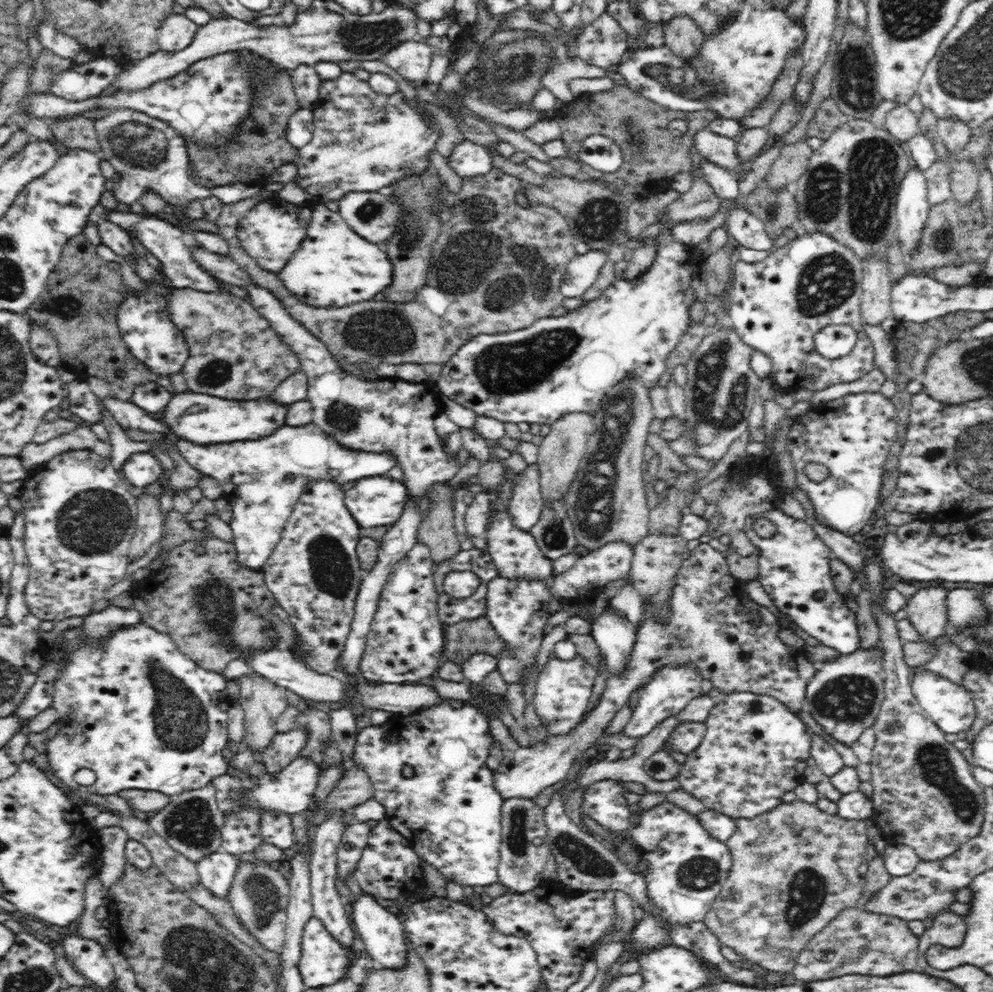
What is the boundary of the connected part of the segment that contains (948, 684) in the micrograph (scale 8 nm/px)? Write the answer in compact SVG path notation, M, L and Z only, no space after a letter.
M921 671L911 680L911 690L920 707L940 730L946 734L957 734L970 730L976 719L975 705L966 688L930 671Z

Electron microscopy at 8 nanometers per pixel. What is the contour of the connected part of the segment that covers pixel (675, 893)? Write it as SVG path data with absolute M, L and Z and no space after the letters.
M668 801L640 812L639 825L631 823L627 831L630 839L637 843L641 858L646 860L646 872L642 872L642 876L646 881L648 897L656 907L654 914L644 911L643 919L637 922L632 930L631 939L627 941L628 951L631 949L634 952L642 952L646 948L652 950L661 947L662 944L668 945L664 938L669 938L670 931L665 925L672 923L691 925L693 922L702 921L720 894L733 862L730 849L725 842L708 834L696 816Z

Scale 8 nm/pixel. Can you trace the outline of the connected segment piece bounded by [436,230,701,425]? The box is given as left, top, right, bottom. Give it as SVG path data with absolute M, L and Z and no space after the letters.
M662 231L657 238L651 239L658 243L656 248L656 257L650 267L640 273L632 280L617 278L613 283L604 288L602 295L597 300L586 303L578 310L569 311L565 316L558 316L558 318L546 317L532 323L526 328L521 328L517 331L506 332L502 334L480 334L475 336L472 340L463 344L451 357L448 362L443 366L441 373L436 381L436 386L439 388L441 394L446 395L450 400L457 402L473 410L477 415L487 416L502 422L513 422L520 424L520 422L528 422L528 424L552 424L564 414L570 412L587 412L594 415L598 410L600 402L604 395L612 386L616 386L618 382L622 382L624 378L637 378L641 380L644 386L654 388L658 386L658 380L662 378L662 374L666 372L666 359L670 354L680 338L686 334L688 326L690 326L691 318L689 316L690 307L697 301L696 293L692 289L692 273L698 271L701 266L694 264L695 258L688 254L685 249L686 246L678 240L674 240L671 231Z

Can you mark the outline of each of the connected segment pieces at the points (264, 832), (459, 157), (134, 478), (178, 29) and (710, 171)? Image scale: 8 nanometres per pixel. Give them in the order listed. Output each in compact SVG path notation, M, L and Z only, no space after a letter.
M265 810L260 817L260 832L264 843L278 848L290 848L296 844L290 817L284 813Z
M469 140L454 146L447 160L449 166L462 178L486 176L494 169L490 152L484 146Z
M146 453L132 456L122 464L120 470L125 482L138 488L139 491L154 487L154 485L167 475L157 457Z
M183 14L168 15L156 30L157 48L164 52L180 52L194 40L197 24Z
M703 158L700 161L700 174L703 176L712 191L716 193L716 197L723 200L735 200L739 195L739 181L736 175L730 171L712 163Z

